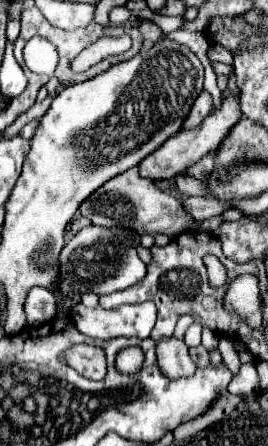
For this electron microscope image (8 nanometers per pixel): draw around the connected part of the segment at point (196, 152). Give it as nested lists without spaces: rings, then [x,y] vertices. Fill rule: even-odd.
[[[230,94],[224,96],[222,108],[214,110],[210,116],[206,116],[206,120],[202,120],[200,126],[192,128],[190,132],[188,130],[178,132],[178,136],[172,136],[170,140],[166,140],[166,144],[162,144],[162,148],[158,148],[158,152],[152,152],[150,156],[146,156],[146,160],[142,160],[142,164],[138,164],[140,176],[158,182],[158,180],[170,180],[170,178],[186,172],[188,166],[196,164],[208,152],[214,152],[218,148],[218,142],[222,142],[226,138],[226,132],[230,132],[230,128],[240,118],[242,118],[242,112],[238,108],[238,98],[230,96]]]

